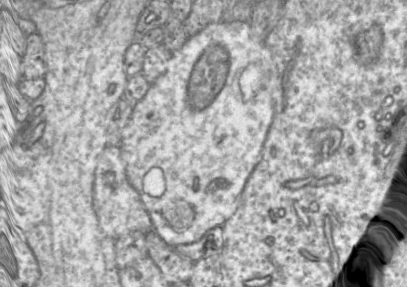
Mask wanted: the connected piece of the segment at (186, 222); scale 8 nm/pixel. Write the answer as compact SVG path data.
M220 21L189 37L179 50L174 51L165 72L150 84L145 96L134 105L131 117L122 131L122 159L126 163L127 178L138 192L150 216L152 230L169 246L177 247L197 242L207 231L222 226L236 212L245 184L261 158L263 145L273 121L274 103L270 92L273 69L270 50L254 35L249 23Z

